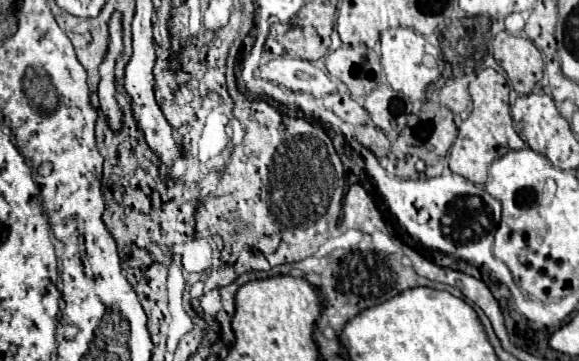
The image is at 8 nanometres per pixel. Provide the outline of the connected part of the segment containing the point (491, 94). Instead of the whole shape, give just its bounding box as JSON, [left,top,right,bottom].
[449,68,523,184]

